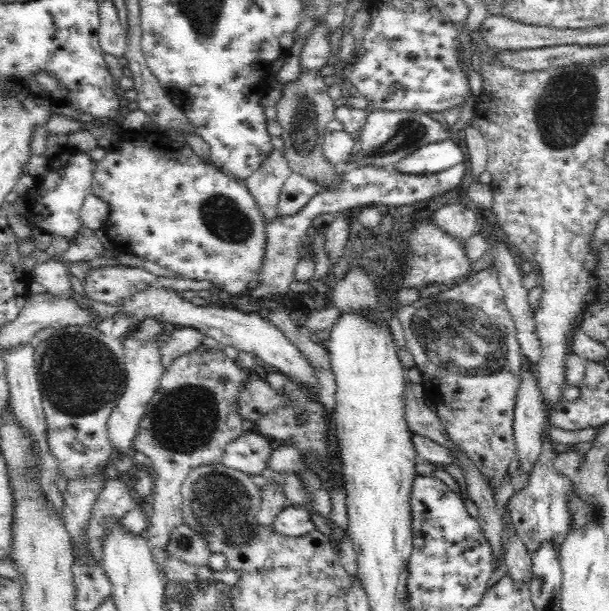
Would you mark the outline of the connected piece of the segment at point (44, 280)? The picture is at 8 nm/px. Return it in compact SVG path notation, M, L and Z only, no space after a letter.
M48 260L37 263L33 269L33 280L38 282L48 293L64 299L73 299L71 283L68 277L68 268L64 261Z

